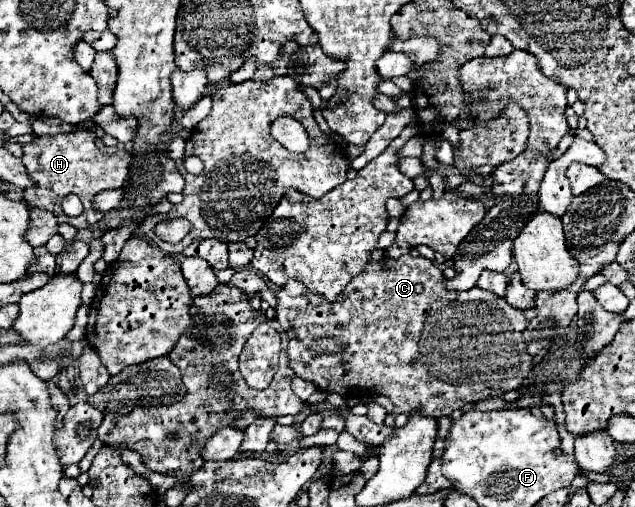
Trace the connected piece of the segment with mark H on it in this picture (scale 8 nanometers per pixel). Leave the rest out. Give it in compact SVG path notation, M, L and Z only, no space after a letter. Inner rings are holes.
M78 130L56 136L34 136L34 140L24 146L22 162L28 168L28 174L38 182L38 188L24 190L24 200L28 208L48 210L58 218L60 224L66 222L74 228L88 228L104 216L94 208L94 196L104 190L122 188L124 180L128 178L128 162L132 162L132 156L124 148L112 150L98 146L98 136L94 130ZM68 194L76 194L84 204L84 212L78 218L66 216L60 208L62 198Z

